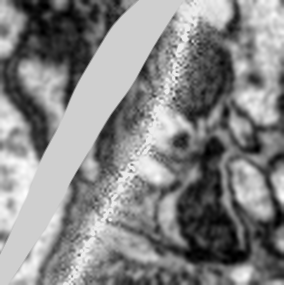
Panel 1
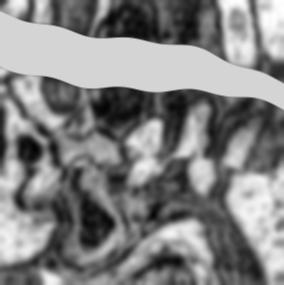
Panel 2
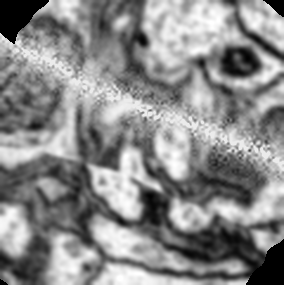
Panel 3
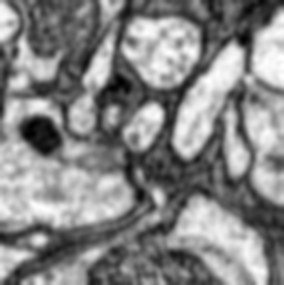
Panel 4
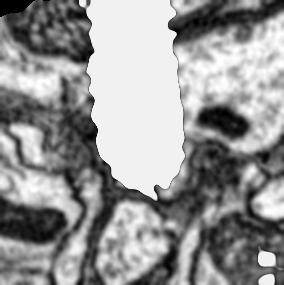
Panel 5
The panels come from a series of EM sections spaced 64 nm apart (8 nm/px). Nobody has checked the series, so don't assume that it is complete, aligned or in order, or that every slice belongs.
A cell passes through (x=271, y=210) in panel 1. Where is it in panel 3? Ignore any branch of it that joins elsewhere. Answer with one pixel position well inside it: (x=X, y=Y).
(x=202, y=96)

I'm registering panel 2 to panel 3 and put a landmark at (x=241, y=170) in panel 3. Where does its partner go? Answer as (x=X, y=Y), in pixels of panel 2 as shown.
(x=129, y=28)

